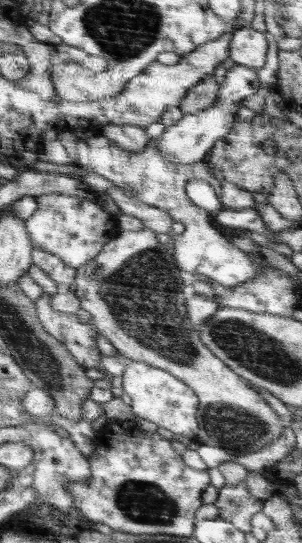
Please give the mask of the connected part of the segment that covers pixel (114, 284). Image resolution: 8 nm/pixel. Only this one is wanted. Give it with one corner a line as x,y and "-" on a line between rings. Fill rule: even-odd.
147,227
125,230
104,246
101,253
84,266
76,269
76,281
60,287
60,291
75,294
81,301
81,308
91,314
91,324
97,326
103,337
130,361
143,361
151,366
161,367
182,379
197,395
199,408
196,414
199,432
196,440
211,446
224,448
233,455
259,452
275,440
282,439
284,422
267,405
263,397
248,385
226,363
212,353
200,338
200,331
193,330
191,319
187,318
183,282
179,276
179,267
175,264
171,252
159,244
156,231

